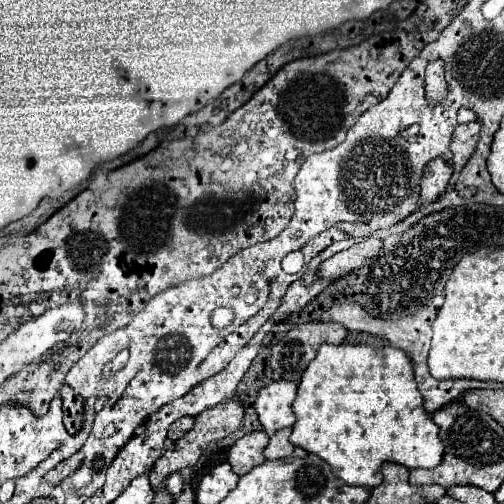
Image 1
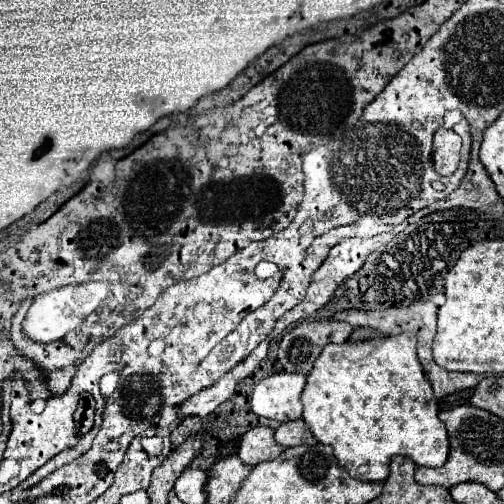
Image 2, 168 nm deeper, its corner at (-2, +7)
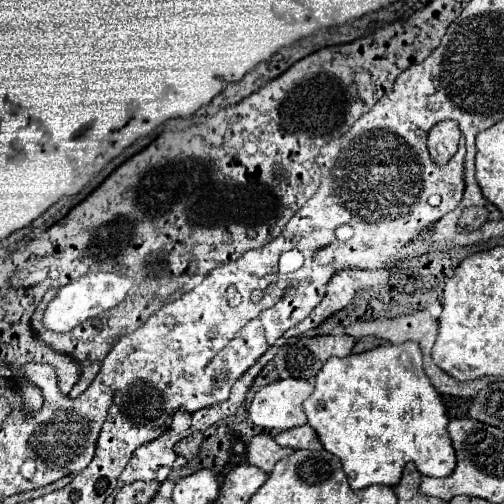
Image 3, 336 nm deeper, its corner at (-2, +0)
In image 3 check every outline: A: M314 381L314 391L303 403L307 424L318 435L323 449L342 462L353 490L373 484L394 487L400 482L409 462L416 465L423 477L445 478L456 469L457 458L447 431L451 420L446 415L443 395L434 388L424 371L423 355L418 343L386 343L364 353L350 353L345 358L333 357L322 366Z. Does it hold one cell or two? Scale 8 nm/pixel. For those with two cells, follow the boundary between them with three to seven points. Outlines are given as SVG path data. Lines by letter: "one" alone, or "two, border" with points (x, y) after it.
A: one

